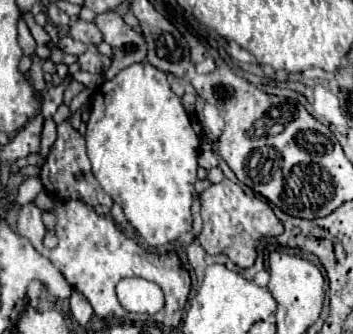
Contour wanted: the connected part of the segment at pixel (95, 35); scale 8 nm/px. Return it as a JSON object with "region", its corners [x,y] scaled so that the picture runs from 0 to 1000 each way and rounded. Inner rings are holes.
{"region":[[[218,60],[212,72],[201,72],[201,108],[235,132],[292,126],[292,102],[280,96],[280,84],[263,66],[241,66],[241,60]]]}

